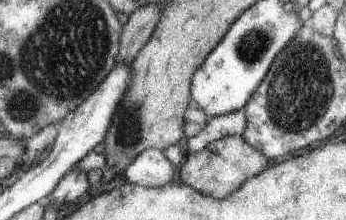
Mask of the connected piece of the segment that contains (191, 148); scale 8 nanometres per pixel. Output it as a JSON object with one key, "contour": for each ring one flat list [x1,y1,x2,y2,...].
{"contour":[[243,108,209,119,195,136,187,138,188,154,200,151,214,140,229,135,240,135,246,127]]}

